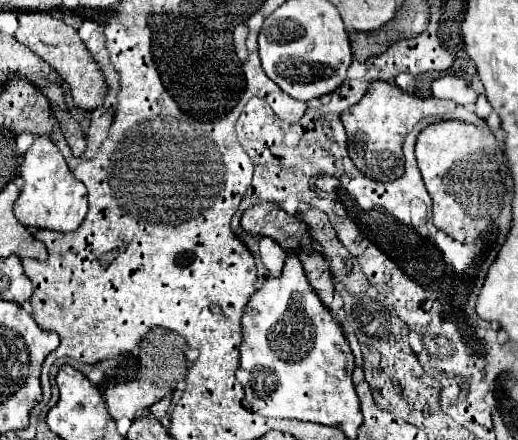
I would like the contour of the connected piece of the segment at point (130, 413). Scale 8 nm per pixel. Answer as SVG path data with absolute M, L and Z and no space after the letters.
M153 329L145 341L141 343L141 355L139 355L141 367L137 373L137 379L133 381L125 381L125 383L115 383L111 387L105 389L103 397L107 403L107 409L111 413L111 417L115 421L119 421L121 417L127 419L137 419L141 417L141 413L151 407L153 403L157 403L159 399L163 399L169 391L173 391L177 387L177 383L181 383L187 375L187 365L185 365L185 345L181 337L175 337L163 329Z

